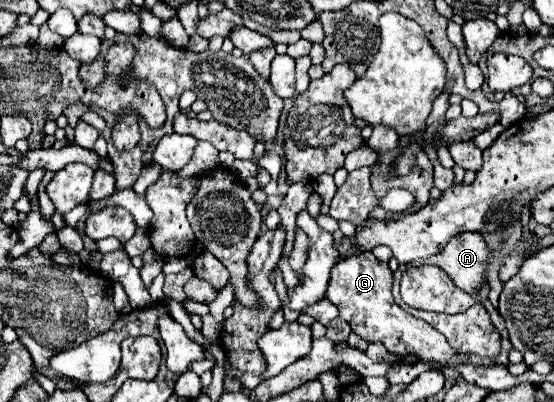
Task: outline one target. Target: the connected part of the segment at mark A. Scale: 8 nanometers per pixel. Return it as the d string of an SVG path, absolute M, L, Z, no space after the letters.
M463 232L453 236L449 244L435 256L419 260L419 264L433 264L445 270L453 282L465 292L479 292L487 282L491 250L479 232Z

